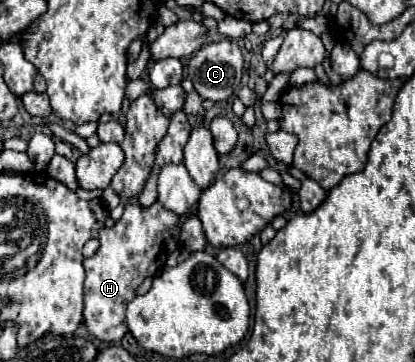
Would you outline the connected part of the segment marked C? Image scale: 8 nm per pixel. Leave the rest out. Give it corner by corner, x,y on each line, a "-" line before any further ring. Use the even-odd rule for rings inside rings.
222,39
218,43
208,43
206,47
202,47
186,65
186,73
188,79
194,83
194,89
198,91
198,95
202,99
212,99
212,101
224,101
230,99
236,89
240,87
240,79
242,79
242,67
244,67
244,59
242,59
242,51
236,45
236,41
230,39

